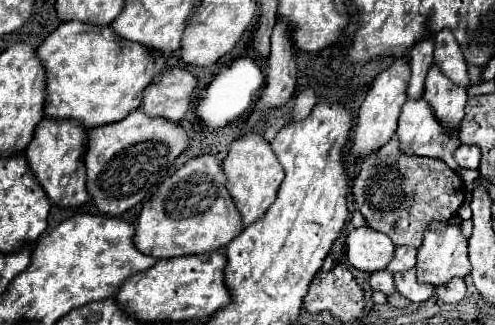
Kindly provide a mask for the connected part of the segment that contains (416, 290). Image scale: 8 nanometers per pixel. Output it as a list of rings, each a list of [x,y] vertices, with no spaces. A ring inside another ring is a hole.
[[[410,269],[410,271],[404,271],[404,273],[396,273],[394,281],[396,281],[396,291],[402,297],[406,297],[408,301],[412,301],[412,303],[422,303],[422,301],[430,299],[432,293],[434,293],[432,285],[420,285],[416,281],[416,269]]]

